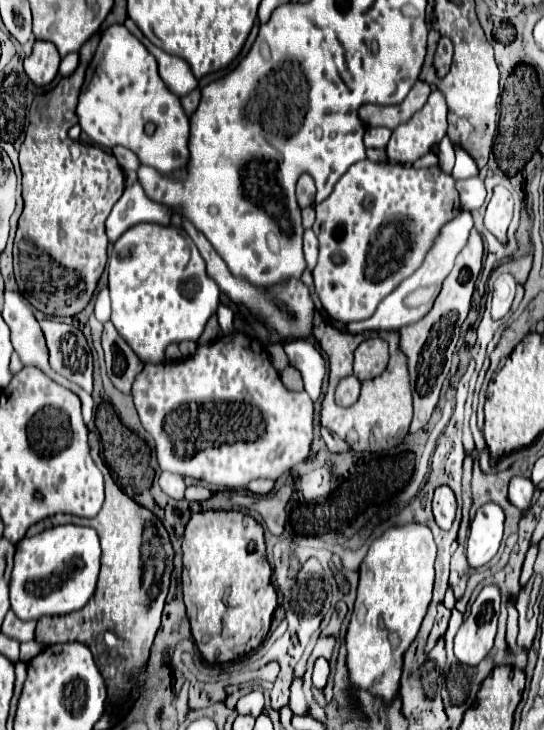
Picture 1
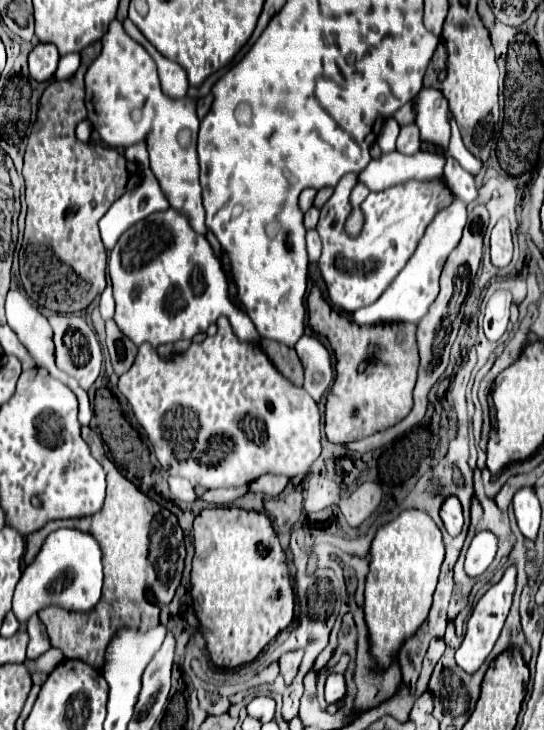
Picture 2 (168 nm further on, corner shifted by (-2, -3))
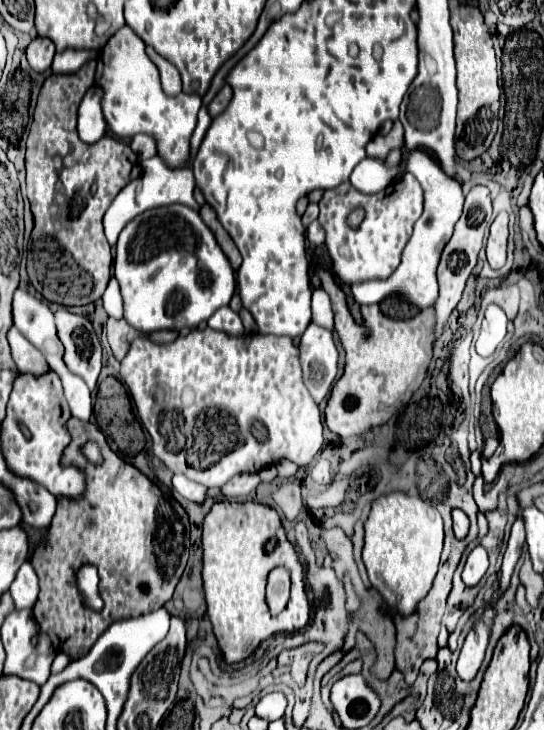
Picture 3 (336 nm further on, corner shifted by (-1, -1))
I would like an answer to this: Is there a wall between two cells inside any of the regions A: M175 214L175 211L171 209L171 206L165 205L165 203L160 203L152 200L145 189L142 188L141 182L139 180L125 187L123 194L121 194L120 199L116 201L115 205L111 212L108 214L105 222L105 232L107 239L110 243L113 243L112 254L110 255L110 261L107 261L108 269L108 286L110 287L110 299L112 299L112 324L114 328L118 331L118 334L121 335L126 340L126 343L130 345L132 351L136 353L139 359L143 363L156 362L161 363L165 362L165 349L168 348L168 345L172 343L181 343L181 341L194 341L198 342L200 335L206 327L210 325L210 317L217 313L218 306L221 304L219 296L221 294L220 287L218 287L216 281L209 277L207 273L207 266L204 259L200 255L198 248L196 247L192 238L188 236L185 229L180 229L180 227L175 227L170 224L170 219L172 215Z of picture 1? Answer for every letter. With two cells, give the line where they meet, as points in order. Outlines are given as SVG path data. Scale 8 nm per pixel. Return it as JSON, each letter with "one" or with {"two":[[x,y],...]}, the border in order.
{"A":{"two":[[169,224],[139,222],[128,228],[113,244]]}}

